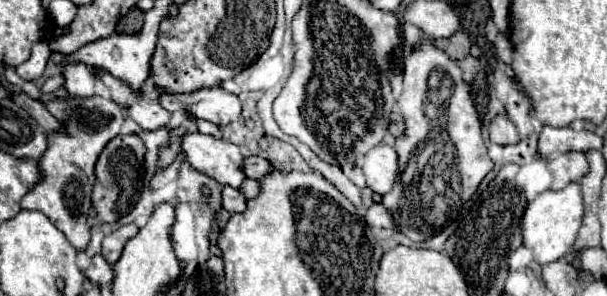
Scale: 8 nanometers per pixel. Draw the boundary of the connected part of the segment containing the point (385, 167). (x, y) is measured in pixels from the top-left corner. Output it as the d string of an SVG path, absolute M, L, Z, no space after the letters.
M376 146L366 154L366 162L362 160L362 172L366 176L366 184L376 194L386 194L392 190L398 174L398 158L392 146Z

